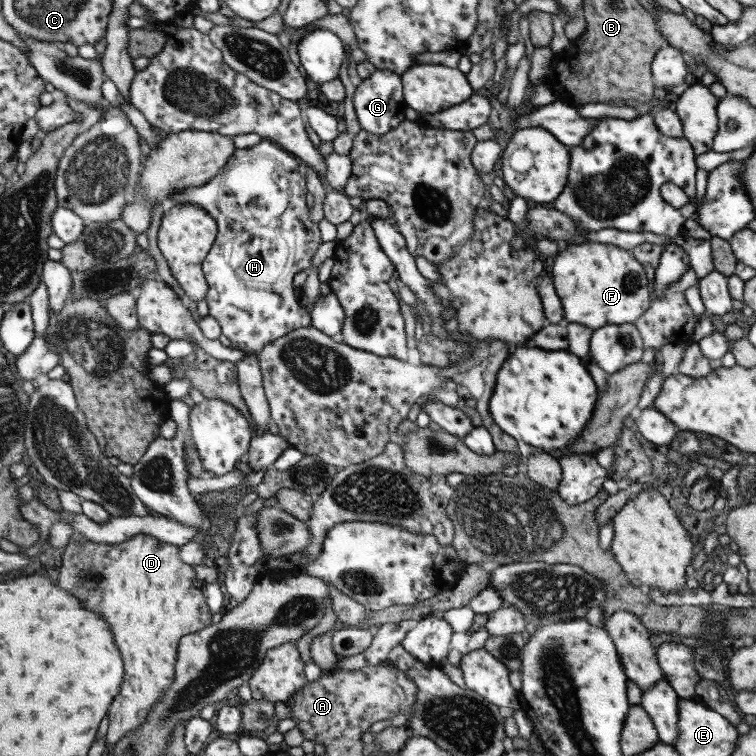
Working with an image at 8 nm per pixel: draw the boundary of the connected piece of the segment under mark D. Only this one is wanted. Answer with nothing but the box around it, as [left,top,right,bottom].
[57,532,212,750]

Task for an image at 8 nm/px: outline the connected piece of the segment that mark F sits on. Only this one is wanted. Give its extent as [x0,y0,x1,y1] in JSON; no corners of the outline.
[549,242,648,330]

